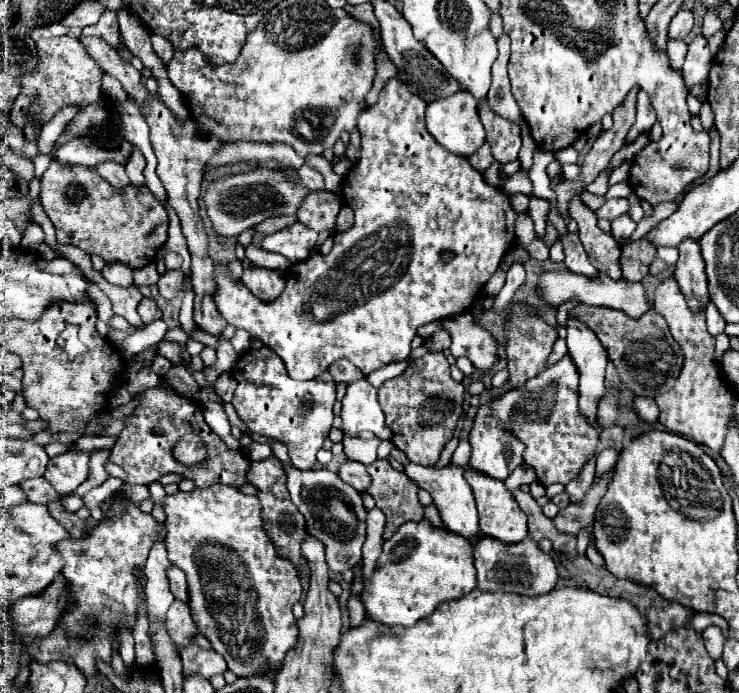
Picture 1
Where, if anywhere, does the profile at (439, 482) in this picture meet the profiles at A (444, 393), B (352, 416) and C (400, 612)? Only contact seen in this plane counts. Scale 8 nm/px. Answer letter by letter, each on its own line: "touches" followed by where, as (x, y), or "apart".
A: touches (421, 464)
B: apart
C: touches (456, 533)

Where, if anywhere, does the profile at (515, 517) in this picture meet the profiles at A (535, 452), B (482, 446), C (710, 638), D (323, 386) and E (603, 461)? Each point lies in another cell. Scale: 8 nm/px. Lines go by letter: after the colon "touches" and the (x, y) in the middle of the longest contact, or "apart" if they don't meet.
A: apart
B: touches (484, 474)
C: apart
D: apart
E: apart

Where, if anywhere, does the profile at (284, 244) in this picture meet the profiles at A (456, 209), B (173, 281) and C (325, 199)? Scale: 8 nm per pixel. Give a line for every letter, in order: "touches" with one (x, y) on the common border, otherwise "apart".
A: touches (303, 260)
B: apart
C: touches (307, 226)

